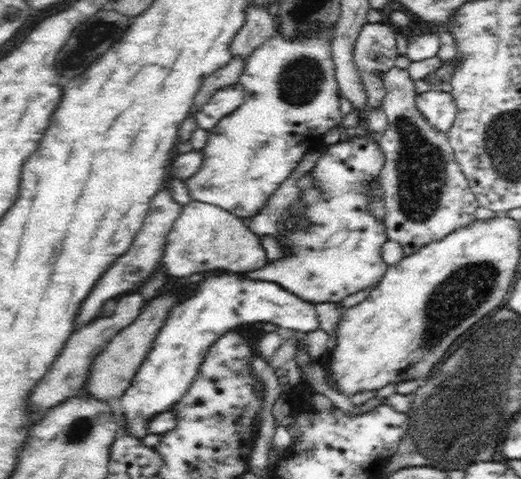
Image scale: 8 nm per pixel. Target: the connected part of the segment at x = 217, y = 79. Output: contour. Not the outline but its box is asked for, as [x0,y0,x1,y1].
[190,56,245,114]

